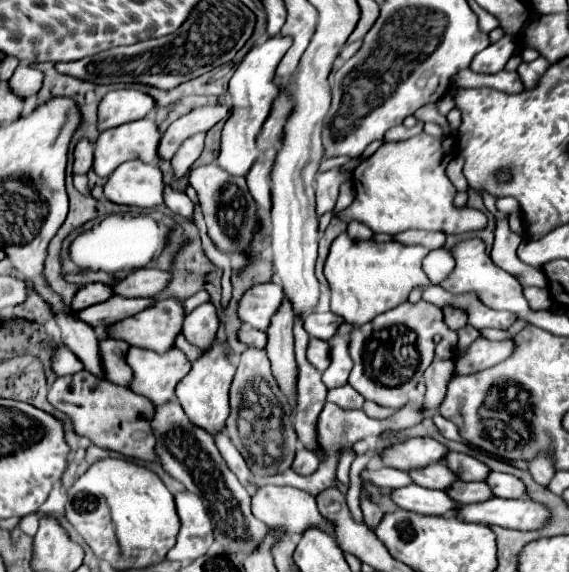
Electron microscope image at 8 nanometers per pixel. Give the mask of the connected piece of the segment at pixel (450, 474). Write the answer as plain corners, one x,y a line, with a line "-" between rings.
434,463
424,469
414,469
408,473
416,485
428,487
428,489
440,489
440,491
446,491
450,485
460,481
458,475
450,467
446,467
446,463

